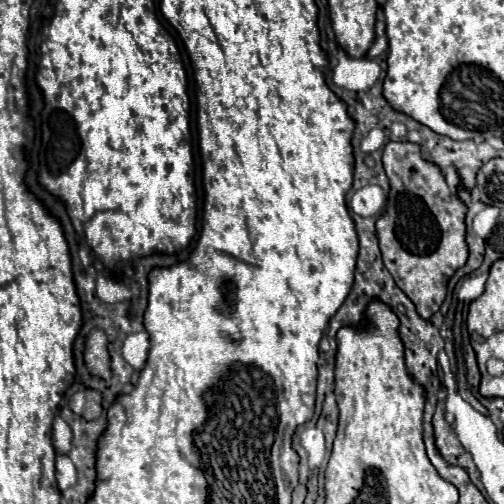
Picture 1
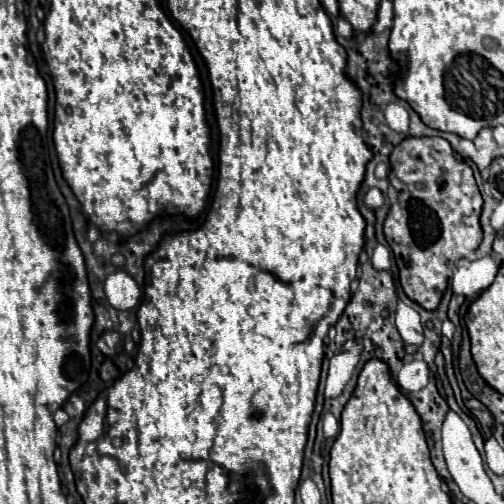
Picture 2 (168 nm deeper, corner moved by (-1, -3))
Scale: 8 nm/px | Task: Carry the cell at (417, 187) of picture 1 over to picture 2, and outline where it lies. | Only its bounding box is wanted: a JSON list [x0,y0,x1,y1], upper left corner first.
[383,137,483,311]

